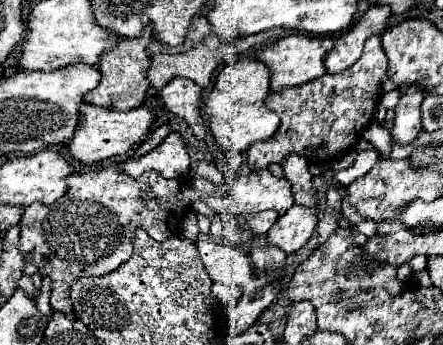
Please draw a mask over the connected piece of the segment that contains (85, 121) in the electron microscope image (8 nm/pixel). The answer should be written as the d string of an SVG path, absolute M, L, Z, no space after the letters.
M82 102L78 128L76 128L74 138L68 144L70 154L74 160L80 160L82 164L90 164L90 166L96 162L108 160L112 156L122 156L148 134L152 122L154 122L154 114L146 106L138 106L134 110L122 112L116 108L104 108L104 106Z

